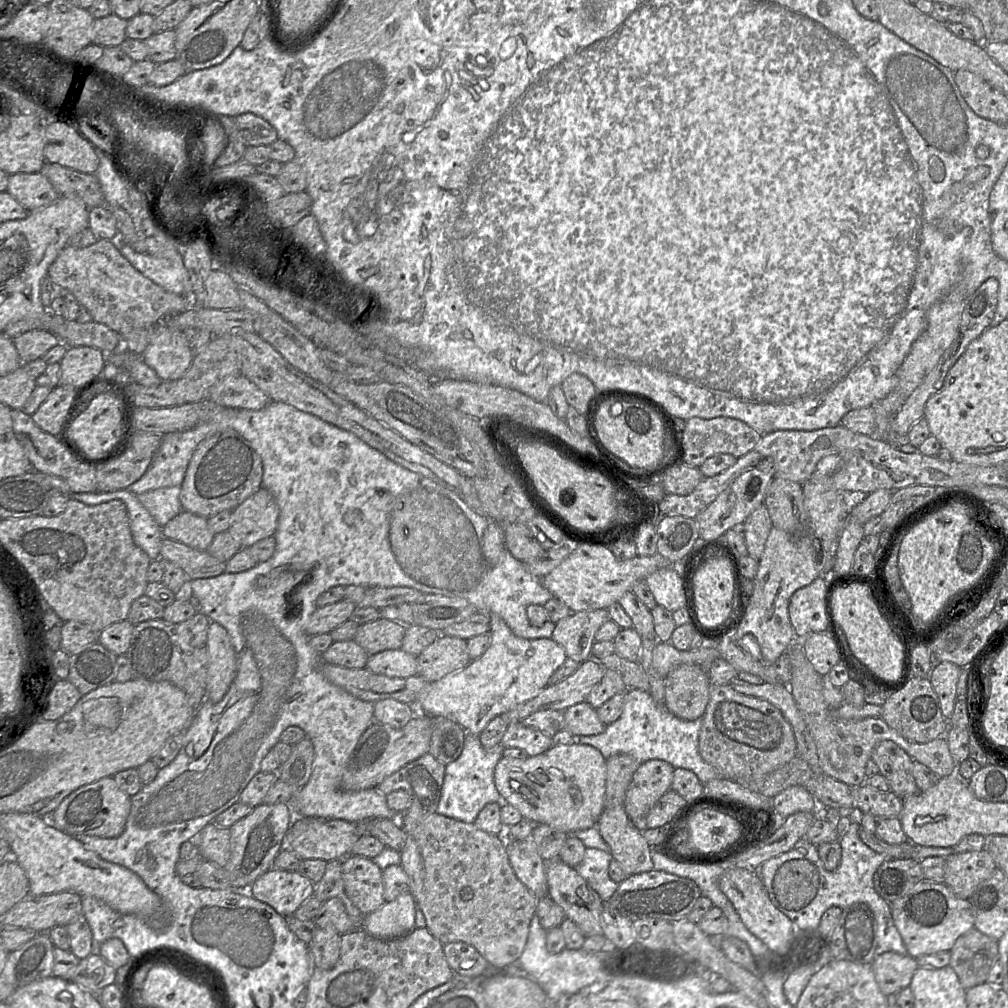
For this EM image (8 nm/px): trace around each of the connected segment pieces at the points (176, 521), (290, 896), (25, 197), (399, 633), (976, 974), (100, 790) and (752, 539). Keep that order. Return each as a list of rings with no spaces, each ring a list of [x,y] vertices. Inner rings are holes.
[[[182,510],[162,528],[163,536],[197,550],[207,550],[216,535],[209,528],[207,519]]]
[[[272,867],[250,885],[248,893],[287,917],[314,895],[314,889],[315,884],[299,872]]]
[[[41,172],[10,174],[7,192],[29,212],[41,209],[60,197]]]
[[[381,617],[359,625],[353,640],[370,656],[388,649],[400,649],[406,628],[397,621]]]
[[[975,927],[961,935],[950,950],[949,966],[967,990],[988,983],[988,974],[999,960],[998,940],[987,936]]]
[[[104,777],[79,787],[69,794],[51,813],[51,825],[69,835],[88,835],[101,838],[120,836],[131,809],[131,797],[122,791],[113,777]]]
[[[764,504],[755,509],[743,523],[743,534],[748,555],[757,561],[760,560],[764,552],[772,527],[772,520]]]

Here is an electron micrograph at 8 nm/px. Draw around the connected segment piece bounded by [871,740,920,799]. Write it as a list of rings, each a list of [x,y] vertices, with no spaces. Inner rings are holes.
[[[880,741],[874,747],[871,759],[888,781],[891,791],[900,798],[920,791],[913,777],[913,758],[895,742]]]

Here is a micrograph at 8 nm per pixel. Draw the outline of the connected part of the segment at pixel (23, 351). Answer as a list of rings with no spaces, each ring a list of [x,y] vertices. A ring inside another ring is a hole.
[[[34,329],[13,338],[22,364],[41,358],[52,347],[62,343],[47,329]]]

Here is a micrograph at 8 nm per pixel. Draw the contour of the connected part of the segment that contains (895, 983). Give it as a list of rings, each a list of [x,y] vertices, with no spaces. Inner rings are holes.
[[[893,951],[882,952],[871,963],[876,982],[881,992],[893,997],[900,990],[909,987],[918,963],[915,958]]]

